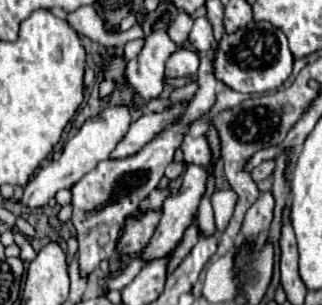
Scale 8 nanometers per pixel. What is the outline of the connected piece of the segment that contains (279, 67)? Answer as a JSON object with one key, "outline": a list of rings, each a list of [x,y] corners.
{"outline":[[[250,23],[244,29],[238,29],[234,33],[224,33],[224,37],[218,41],[216,47],[216,57],[214,57],[214,77],[228,85],[234,91],[240,93],[266,93],[278,89],[292,73],[292,63],[294,57],[288,49],[288,39],[282,31],[278,31],[272,23]]]}

